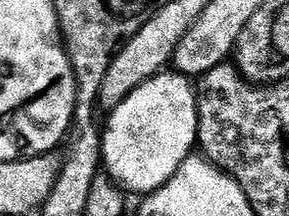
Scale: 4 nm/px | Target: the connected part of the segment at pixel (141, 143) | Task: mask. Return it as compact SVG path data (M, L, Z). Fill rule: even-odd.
M164 70L159 75L154 76L151 80L146 80L137 90L133 90L127 96L124 96L122 100L118 101L114 105L115 113L111 116L111 122L106 124L105 133L103 137L103 158L102 163L105 165L106 171L114 178L118 180L128 193L135 194L135 192L143 192L142 194L150 194L158 190L163 184L168 184L170 180L177 174L177 170L186 162L187 159L196 151L197 141L199 139L199 130L201 127L201 100L197 95L195 96L195 88L190 79L184 76L182 72L178 70Z

